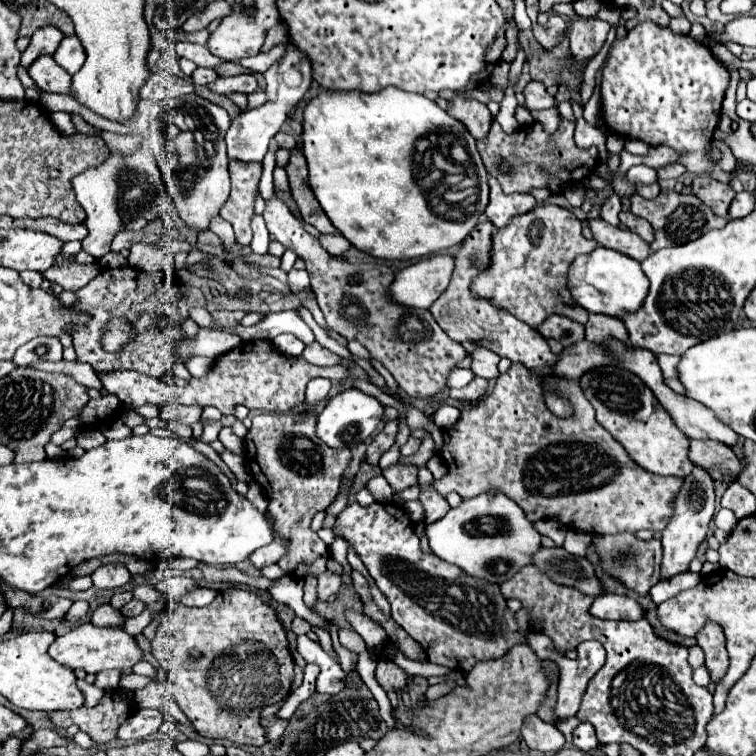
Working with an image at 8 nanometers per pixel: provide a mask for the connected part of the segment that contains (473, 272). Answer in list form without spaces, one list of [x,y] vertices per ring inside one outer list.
[[[482,220],[478,222],[478,226],[474,226],[474,230],[464,238],[464,242],[460,244],[458,252],[452,256],[454,258],[454,274],[452,280],[448,284],[448,288],[444,290],[442,300],[436,300],[430,306],[430,312],[434,316],[434,320],[440,324],[440,328],[456,342],[478,342],[488,350],[494,350],[498,356],[502,358],[510,358],[512,362],[520,362],[526,368],[532,368],[538,374],[552,374],[550,368],[556,362],[556,356],[550,352],[546,340],[542,338],[542,334],[538,334],[534,328],[530,328],[528,324],[520,322],[518,318],[514,318],[510,312],[494,306],[490,300],[486,298],[478,298],[472,292],[472,282],[474,278],[488,270],[490,266],[490,258],[492,258],[492,234],[494,234],[494,224],[490,220]]]

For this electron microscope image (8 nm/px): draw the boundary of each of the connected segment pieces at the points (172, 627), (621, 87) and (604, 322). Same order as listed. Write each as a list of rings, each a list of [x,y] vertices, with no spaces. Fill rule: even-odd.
[[[236,588],[222,590],[214,602],[204,608],[188,608],[178,602],[162,620],[158,634],[152,640],[152,652],[168,670],[168,682],[164,682],[168,698],[178,702],[198,734],[250,746],[262,746],[268,742],[266,730],[260,726],[260,712],[264,706],[284,700],[290,694],[294,680],[294,664],[288,652],[286,632],[272,606],[264,604],[258,596]],[[194,650],[200,652],[198,658],[192,656]]]
[[[650,20],[640,22],[624,38],[610,44],[600,68],[600,118],[610,134],[624,140],[642,140],[648,146],[668,146],[678,150],[678,162],[692,174],[704,174],[716,166],[710,158],[710,144],[720,120],[724,94],[730,84],[728,68],[716,60],[712,50],[688,34],[674,34],[670,28]]]
[[[590,314],[586,322],[586,340],[606,340],[606,338],[618,338],[622,342],[628,340],[626,326],[620,318],[610,318],[608,314]]]

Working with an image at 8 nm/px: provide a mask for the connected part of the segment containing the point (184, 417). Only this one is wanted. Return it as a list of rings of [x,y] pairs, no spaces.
[[[166,404],[160,414],[166,422],[180,422],[192,426],[194,422],[200,420],[202,408],[192,408],[192,406],[182,406],[182,404]]]

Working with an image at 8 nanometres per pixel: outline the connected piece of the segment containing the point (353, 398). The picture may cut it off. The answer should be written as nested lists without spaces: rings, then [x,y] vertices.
[[[348,388],[334,398],[328,400],[324,412],[318,416],[316,424],[316,434],[330,446],[330,448],[352,448],[358,446],[360,442],[366,442],[382,422],[384,406],[378,398],[358,390],[358,388]]]

